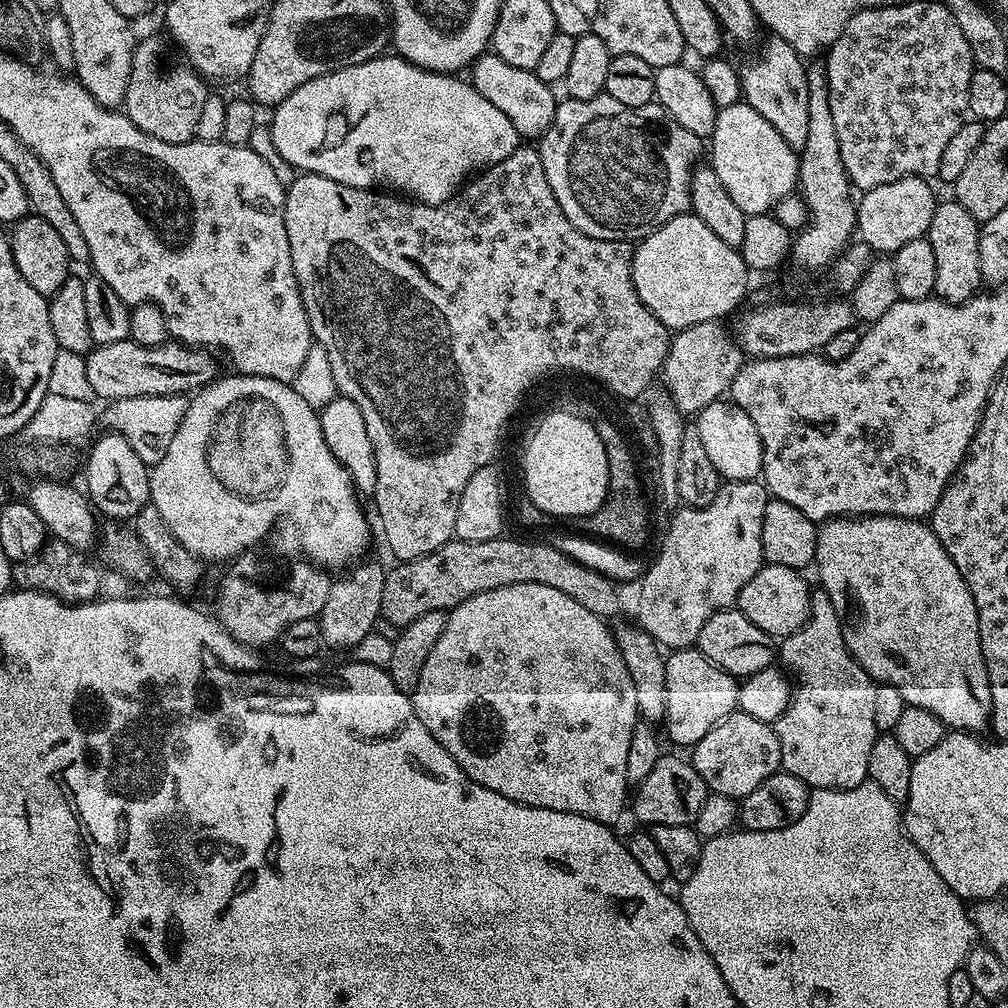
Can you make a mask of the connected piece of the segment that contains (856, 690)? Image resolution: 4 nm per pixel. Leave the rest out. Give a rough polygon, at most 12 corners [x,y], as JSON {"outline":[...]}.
{"outline":[[812,593],[779,641],[796,668],[774,722],[781,769],[812,790],[865,783],[877,683]]}

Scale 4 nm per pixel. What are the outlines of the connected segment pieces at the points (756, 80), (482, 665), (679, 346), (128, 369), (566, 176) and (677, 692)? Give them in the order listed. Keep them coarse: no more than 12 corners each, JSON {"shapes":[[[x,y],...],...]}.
{"shapes":[[[769,35],[739,65],[743,103],[796,153],[806,146],[805,61]],[[545,584],[451,609],[410,693],[474,782],[615,825],[640,711]],[[711,320],[671,337],[663,387],[685,417],[731,389],[744,353]],[[95,345],[93,397],[187,395],[217,377],[207,349]],[[564,98],[562,214],[639,242],[691,209],[701,137],[655,102]],[[699,647],[667,653],[663,731],[691,749],[740,684]]]}

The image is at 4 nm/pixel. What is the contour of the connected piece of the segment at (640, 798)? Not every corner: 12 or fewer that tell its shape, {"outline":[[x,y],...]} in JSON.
{"outline":[[661,754],[635,785],[637,825],[691,825],[709,791],[687,759]]}

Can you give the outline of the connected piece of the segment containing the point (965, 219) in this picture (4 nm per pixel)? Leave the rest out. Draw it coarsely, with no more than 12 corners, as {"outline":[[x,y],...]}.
{"outline":[[954,198],[937,203],[926,238],[935,295],[981,291],[981,225]]}

